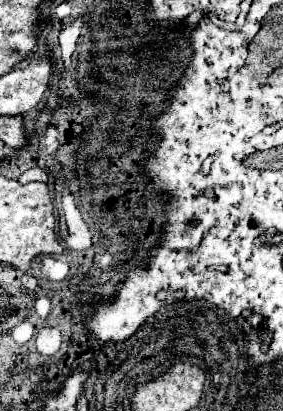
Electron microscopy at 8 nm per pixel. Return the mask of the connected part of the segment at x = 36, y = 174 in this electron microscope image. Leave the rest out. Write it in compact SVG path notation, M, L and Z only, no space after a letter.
M30 168L30 170L26 170L20 178L18 178L18 182L22 182L22 184L26 184L26 182L32 182L32 180L38 180L38 182L46 182L48 180L48 174L46 174L46 170L42 170L42 168Z

